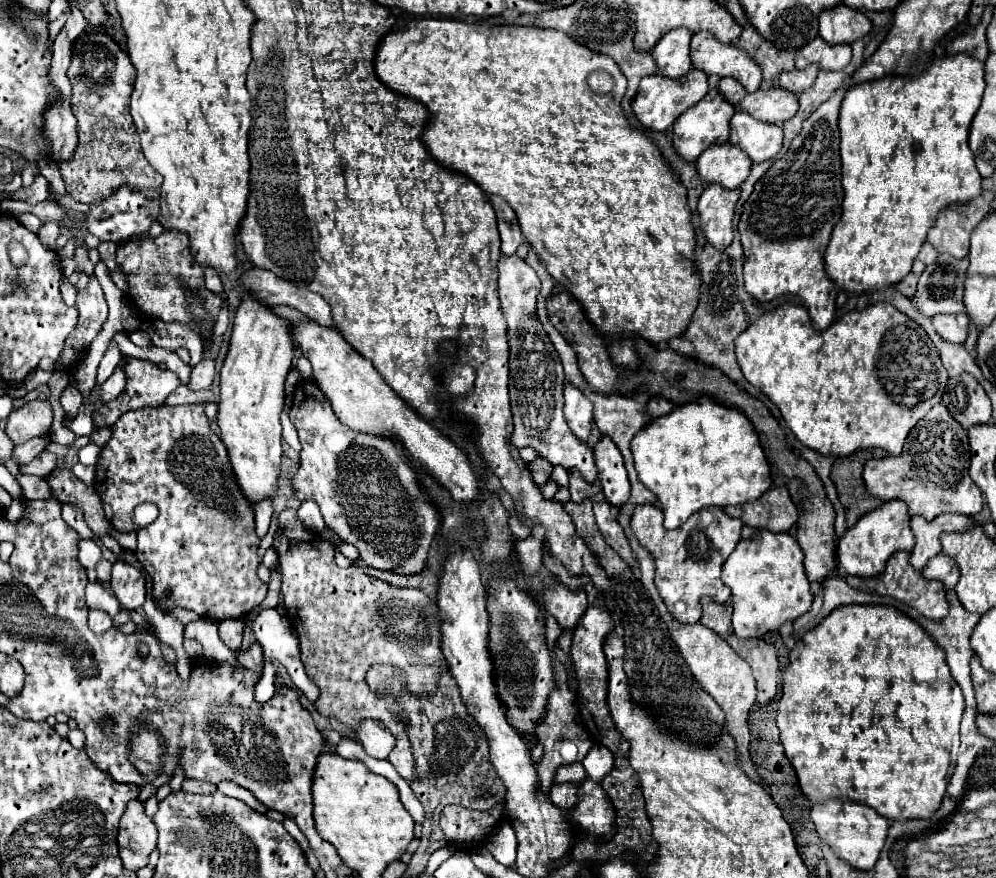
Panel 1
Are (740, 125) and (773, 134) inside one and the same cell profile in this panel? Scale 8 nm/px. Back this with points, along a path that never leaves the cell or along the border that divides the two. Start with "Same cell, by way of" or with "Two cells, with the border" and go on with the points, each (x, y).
Same cell, by way of (752, 138)

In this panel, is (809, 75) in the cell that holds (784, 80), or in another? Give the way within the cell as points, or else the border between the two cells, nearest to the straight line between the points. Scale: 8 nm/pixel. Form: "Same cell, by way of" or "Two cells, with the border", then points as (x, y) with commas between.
Same cell, by way of (792, 88), (804, 82)

